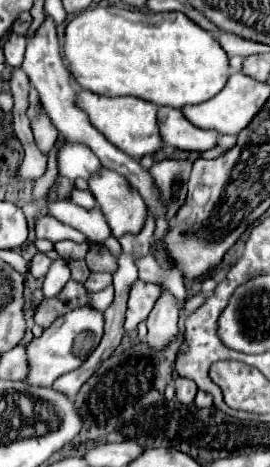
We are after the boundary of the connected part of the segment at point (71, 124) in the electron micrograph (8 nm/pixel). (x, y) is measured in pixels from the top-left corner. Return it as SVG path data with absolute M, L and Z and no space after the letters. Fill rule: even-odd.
M46 16L44 24L38 28L38 32L28 40L28 46L26 46L26 56L24 56L24 62L22 62L22 70L28 74L32 86L38 90L40 94L40 102L44 106L44 110L48 112L52 124L58 128L58 132L68 138L70 142L78 142L78 144L84 144L88 146L102 162L104 168L108 170L114 170L118 174L122 174L130 184L132 188L136 188L140 192L140 196L144 198L144 202L148 204L148 210L152 212L154 220L156 220L156 230L154 230L154 242L152 242L152 252L154 252L154 258L156 262L166 268L166 270L174 270L176 264L174 260L168 256L166 248L164 248L164 236L170 232L170 222L166 218L166 206L162 204L160 200L160 190L154 182L154 178L150 176L150 172L146 168L140 166L140 162L128 154L124 154L120 148L116 148L112 142L106 140L104 134L100 134L88 120L88 114L84 110L80 110L76 106L76 90L70 82L70 72L66 70L64 66L64 60L62 60L62 50L58 46L58 38L56 38L56 24L50 16Z

